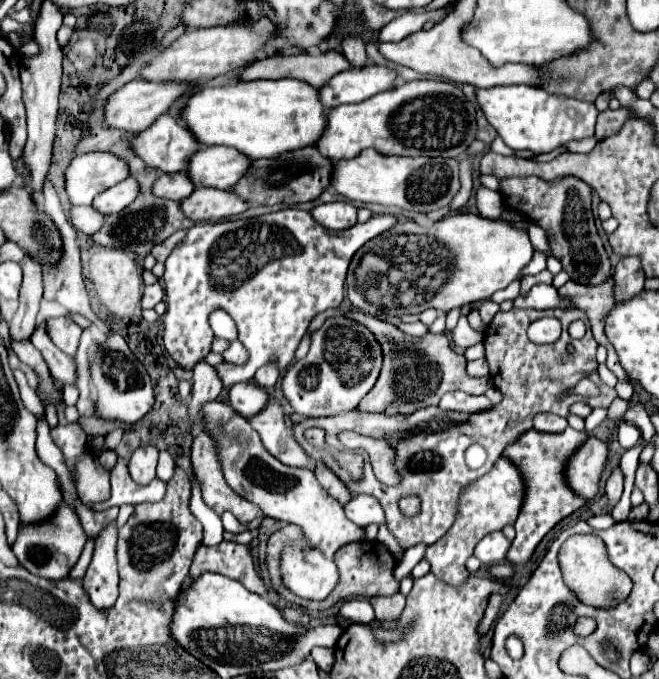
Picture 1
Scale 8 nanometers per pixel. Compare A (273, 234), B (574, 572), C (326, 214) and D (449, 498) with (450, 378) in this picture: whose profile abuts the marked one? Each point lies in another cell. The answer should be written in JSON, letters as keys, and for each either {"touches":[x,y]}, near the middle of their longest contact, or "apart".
{"A":{"touches":[319,313]},"B":"apart","C":"apart","D":{"touches":[396,412]}}

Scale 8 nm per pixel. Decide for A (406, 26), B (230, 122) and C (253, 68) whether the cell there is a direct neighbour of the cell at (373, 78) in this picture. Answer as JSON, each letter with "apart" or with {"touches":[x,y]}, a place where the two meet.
{"A":"apart","B":{"touches":[319,100]},"C":{"touches":[333,76]}}

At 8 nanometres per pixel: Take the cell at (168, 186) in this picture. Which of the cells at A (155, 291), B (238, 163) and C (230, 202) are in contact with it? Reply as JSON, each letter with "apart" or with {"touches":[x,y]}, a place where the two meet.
{"A":"apart","B":{"touches":[188,180]},"C":{"touches":[187,195]}}

